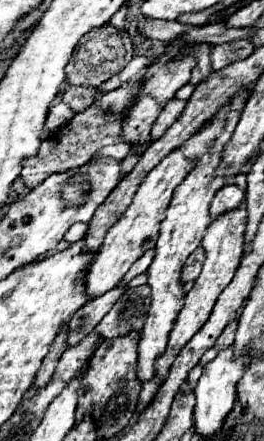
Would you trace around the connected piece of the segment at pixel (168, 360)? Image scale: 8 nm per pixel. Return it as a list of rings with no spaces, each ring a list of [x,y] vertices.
[[[247,201],[241,203],[241,207],[237,207],[237,211],[229,211],[225,213],[221,219],[215,219],[211,225],[209,225],[209,231],[207,235],[203,237],[201,245],[205,249],[205,263],[203,263],[203,271],[195,283],[195,287],[187,293],[187,299],[185,299],[185,307],[181,309],[177,321],[175,321],[175,327],[169,335],[169,343],[167,343],[167,349],[165,353],[157,359],[157,375],[159,377],[167,377],[169,373],[169,367],[173,363],[173,359],[179,355],[179,351],[185,347],[185,343],[205,325],[205,321],[209,319],[211,315],[211,309],[217,301],[217,297],[221,295],[221,291],[231,283],[237,267],[239,267],[239,261],[241,261],[241,255],[243,255],[243,237],[245,237],[245,227],[247,227]]]

